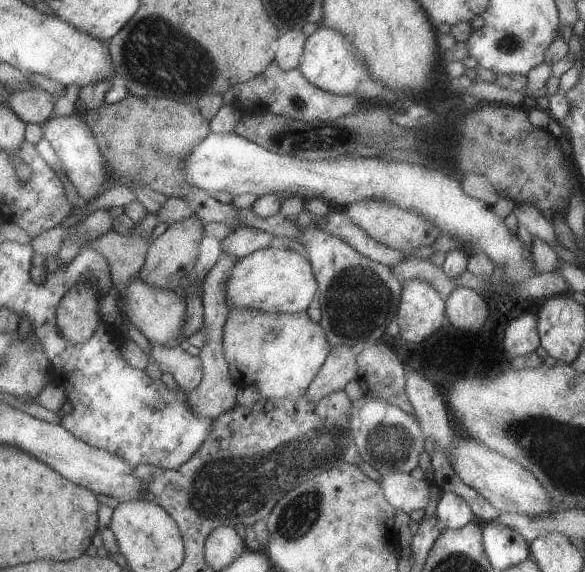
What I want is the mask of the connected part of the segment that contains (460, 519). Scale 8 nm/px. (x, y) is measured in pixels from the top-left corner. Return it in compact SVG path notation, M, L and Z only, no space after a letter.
M454 492L440 494L435 517L444 523L447 529L460 529L470 521L476 520L468 502Z

